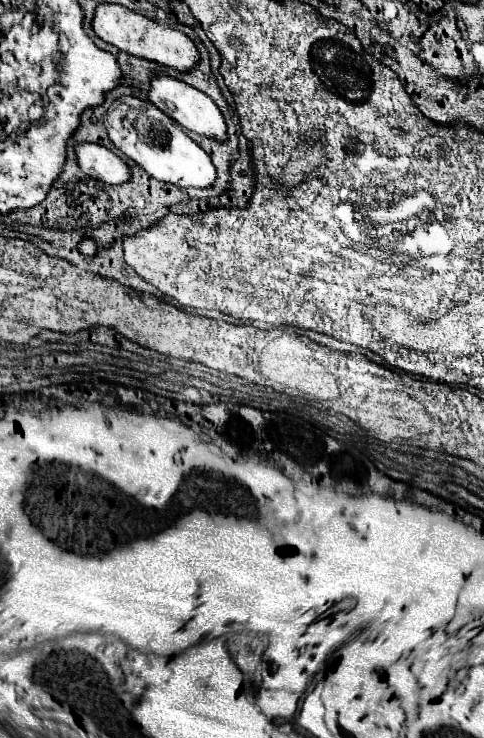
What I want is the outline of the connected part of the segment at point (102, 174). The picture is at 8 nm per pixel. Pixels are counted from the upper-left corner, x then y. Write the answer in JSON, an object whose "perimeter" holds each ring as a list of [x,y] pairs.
{"perimeter":[[[78,143],[76,161],[88,177],[94,177],[108,185],[118,185],[130,179],[128,165],[110,149],[96,143]]]}

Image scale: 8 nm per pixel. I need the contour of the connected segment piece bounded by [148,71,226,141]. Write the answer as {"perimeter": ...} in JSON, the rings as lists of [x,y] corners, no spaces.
{"perimeter":[[[158,71],[150,79],[148,99],[156,107],[160,107],[168,117],[172,117],[178,125],[182,125],[184,129],[188,129],[192,133],[198,133],[198,135],[206,135],[206,137],[218,139],[218,141],[224,141],[226,139],[226,123],[224,123],[224,117],[222,117],[220,109],[200,89],[196,89],[196,87],[192,87],[192,85],[180,81],[180,79],[174,79],[174,77]]]}

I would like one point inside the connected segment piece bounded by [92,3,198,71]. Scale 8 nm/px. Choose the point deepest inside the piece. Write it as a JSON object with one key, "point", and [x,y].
{"point":[115,24]}

